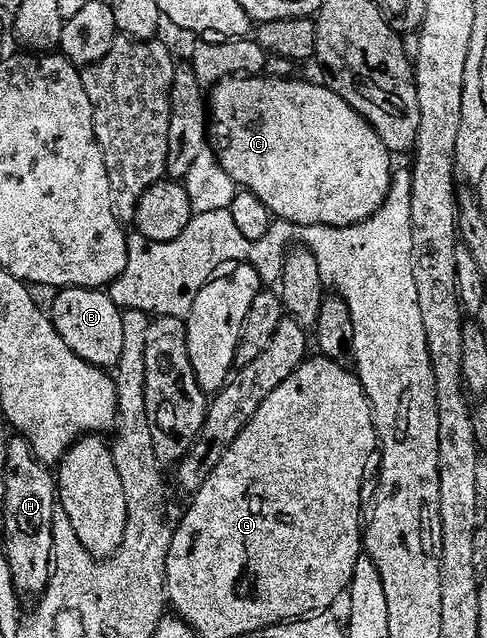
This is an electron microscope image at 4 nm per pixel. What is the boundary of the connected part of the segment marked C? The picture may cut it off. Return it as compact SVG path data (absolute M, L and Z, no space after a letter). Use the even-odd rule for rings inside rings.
M270 56L267 61L267 77L228 77L210 92L209 95L209 115L213 120L213 147L219 154L219 161L211 149L203 150L197 156L195 164L189 170L185 180L185 186L189 193L191 209L194 214L207 212L217 212L230 210L233 221L236 222L237 229L244 234L245 239L250 243L263 240L271 228L273 216L269 210L275 214L276 220L284 223L296 223L302 227L352 227L358 223L364 223L366 219L373 217L391 192L393 180L391 180L391 158L392 152L388 150L386 142L375 131L375 128L367 122L361 115L356 115L355 111L336 91L332 91L330 86L318 87L315 83L298 83L295 79L287 79L299 70L299 65L287 58ZM235 183L240 183L243 187L248 187L251 193L241 193L235 198Z

